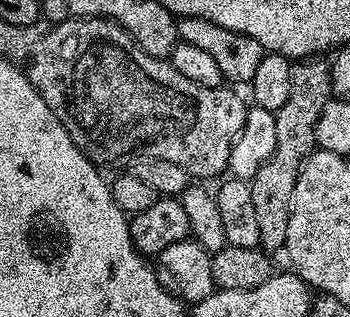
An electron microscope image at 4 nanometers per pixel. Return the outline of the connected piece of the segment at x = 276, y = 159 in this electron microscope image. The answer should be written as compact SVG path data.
M311 57L295 62L290 68L292 89L288 89L288 101L274 112L276 125L276 149L264 165L249 180L252 189L252 205L256 208L256 222L260 225L258 247L267 253L281 252L288 237L288 213L292 201L292 189L296 185L298 170L306 158L314 154L316 121L320 121L320 109L328 105L332 97L330 89L330 64L325 58Z

